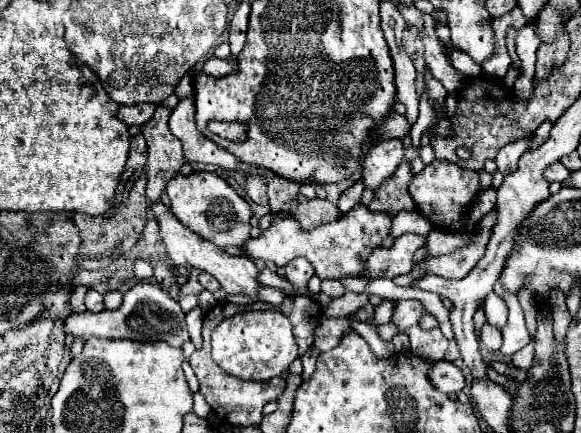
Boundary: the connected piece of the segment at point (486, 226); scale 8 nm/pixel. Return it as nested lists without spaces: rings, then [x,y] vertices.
[[[492,210],[488,216],[484,216],[478,224],[478,234],[472,244],[468,244],[462,250],[456,250],[454,254],[448,256],[428,256],[422,262],[418,262],[412,270],[414,278],[420,278],[424,274],[438,274],[448,280],[462,280],[474,266],[476,262],[484,256],[486,244],[490,240],[492,228],[496,224],[496,210]]]

